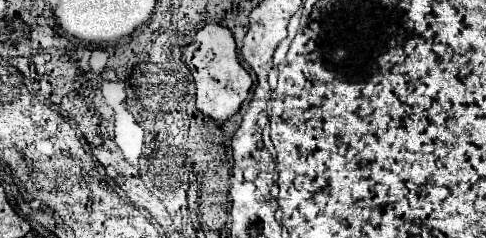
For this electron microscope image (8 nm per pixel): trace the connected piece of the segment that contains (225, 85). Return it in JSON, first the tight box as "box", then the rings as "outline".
{"box":[182,23,252,121],"outline":[[[216,23],[204,25],[196,31],[192,43],[184,47],[182,57],[196,83],[196,107],[206,117],[212,117],[216,121],[226,121],[228,117],[232,117],[240,109],[242,101],[248,97],[248,89],[252,85],[248,71],[238,61],[232,31]]]}

